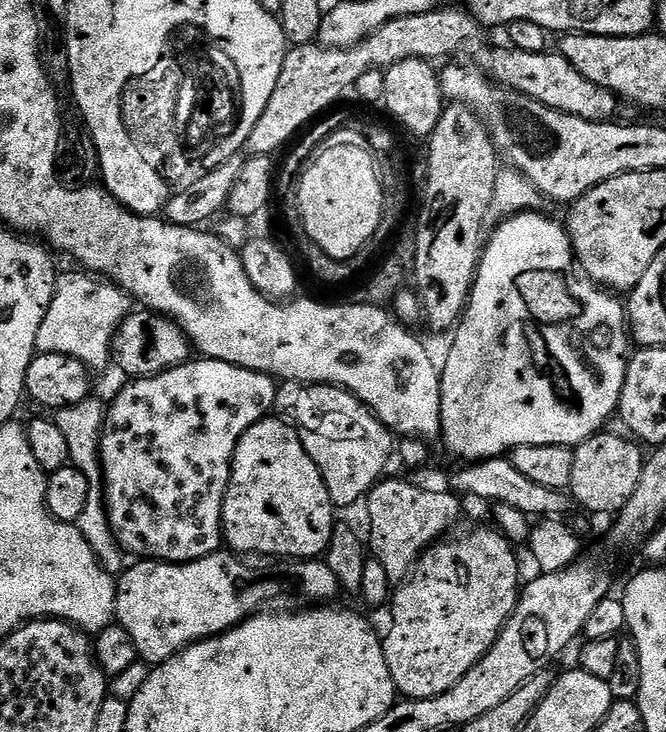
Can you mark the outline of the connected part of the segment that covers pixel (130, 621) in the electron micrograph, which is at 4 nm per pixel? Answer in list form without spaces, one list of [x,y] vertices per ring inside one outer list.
[[[231,550],[211,552],[185,564],[169,564],[155,558],[144,558],[136,565],[125,567],[116,580],[116,618],[130,634],[136,647],[136,655],[149,666],[162,664],[175,656],[181,648],[210,636],[227,632],[249,614],[261,607],[267,596],[276,592],[276,576],[272,573],[273,561],[251,554],[240,555]]]

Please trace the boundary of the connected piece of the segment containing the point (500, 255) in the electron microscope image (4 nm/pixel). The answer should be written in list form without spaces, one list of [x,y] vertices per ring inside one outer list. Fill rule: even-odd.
[[[536,210],[517,212],[507,217],[504,224],[492,237],[487,237],[482,248],[480,267],[476,269],[476,281],[472,283],[472,292],[468,296],[468,306],[460,317],[460,323],[451,337],[452,349],[448,352],[440,373],[440,436],[444,444],[464,462],[479,462],[503,457],[513,448],[532,445],[562,444],[575,446],[605,427],[608,420],[617,415],[620,407],[622,382],[628,369],[630,355],[630,329],[626,308],[611,291],[585,275],[578,267],[578,260],[572,251],[572,239],[568,237],[567,227],[563,223],[555,224],[548,216],[539,216]]]

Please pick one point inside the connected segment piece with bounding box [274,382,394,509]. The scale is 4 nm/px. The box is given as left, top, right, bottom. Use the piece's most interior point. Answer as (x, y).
(350, 445)

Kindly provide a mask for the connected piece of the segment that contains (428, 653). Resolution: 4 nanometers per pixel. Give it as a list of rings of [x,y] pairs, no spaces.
[[[495,527],[476,528],[457,540],[447,540],[425,548],[410,575],[390,596],[392,625],[382,636],[384,657],[397,693],[409,700],[434,698],[461,680],[491,648],[522,591],[522,564],[518,556],[516,560],[517,549]]]

